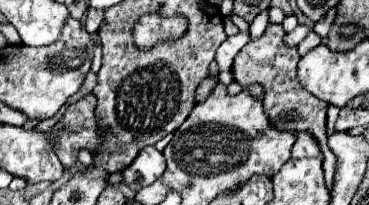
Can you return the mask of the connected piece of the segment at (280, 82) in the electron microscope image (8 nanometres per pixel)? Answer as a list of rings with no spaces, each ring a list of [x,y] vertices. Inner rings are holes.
[[[269,24],[265,34],[261,38],[255,38],[247,42],[233,62],[233,78],[237,84],[243,88],[257,82],[265,88],[265,100],[263,108],[267,112],[267,118],[279,132],[309,132],[317,140],[321,152],[323,152],[323,166],[325,166],[325,182],[327,188],[333,188],[335,180],[335,154],[327,146],[327,104],[307,92],[299,82],[297,82],[297,62],[299,62],[299,52],[297,46],[287,46],[285,44],[285,30],[281,24]]]

